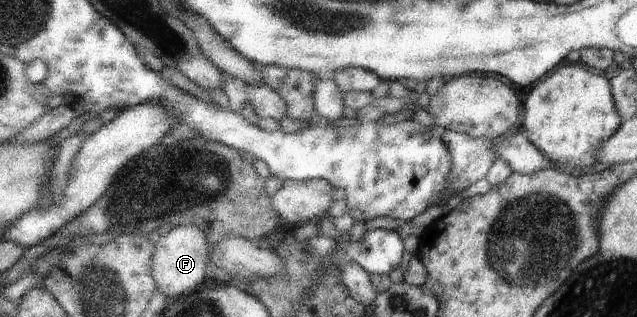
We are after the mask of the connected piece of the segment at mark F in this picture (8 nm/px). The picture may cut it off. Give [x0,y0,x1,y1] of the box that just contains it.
[155,225,208,300]

